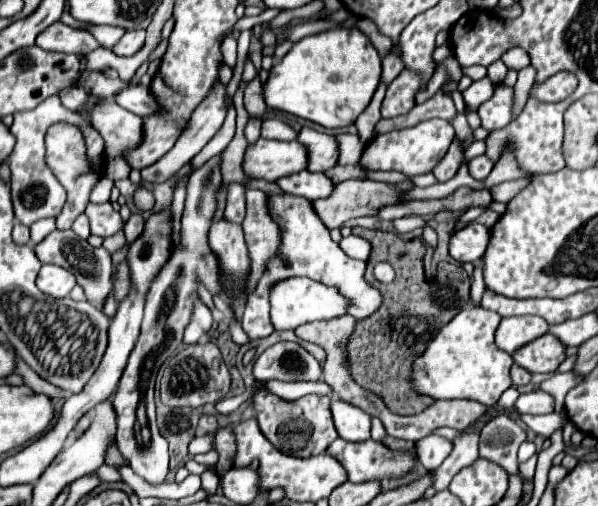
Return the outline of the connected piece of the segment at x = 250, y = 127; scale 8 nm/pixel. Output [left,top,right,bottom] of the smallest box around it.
[245,116,261,144]

